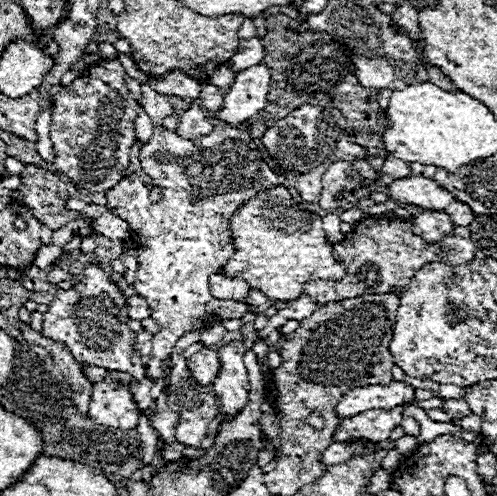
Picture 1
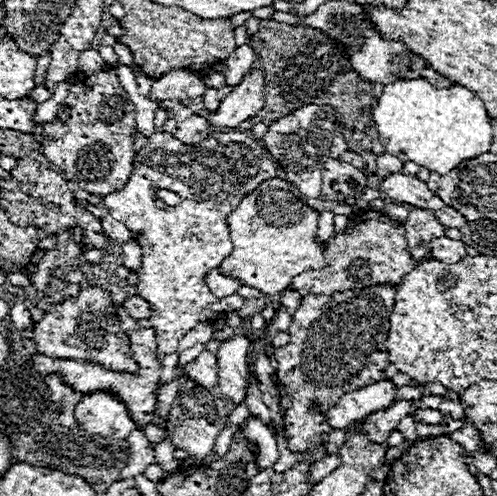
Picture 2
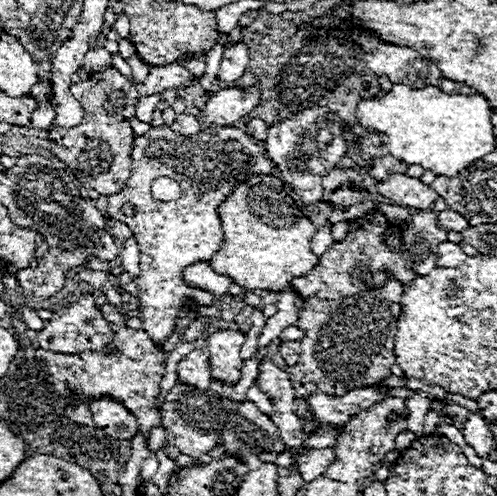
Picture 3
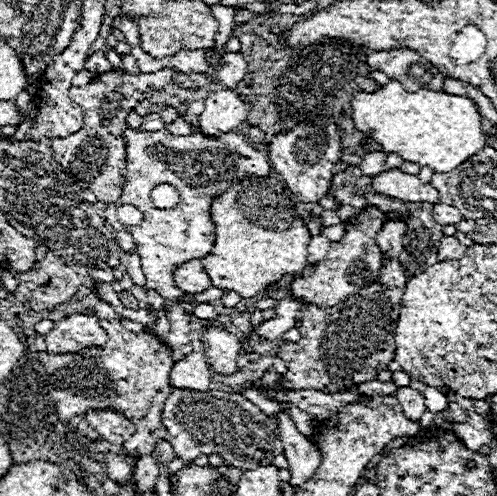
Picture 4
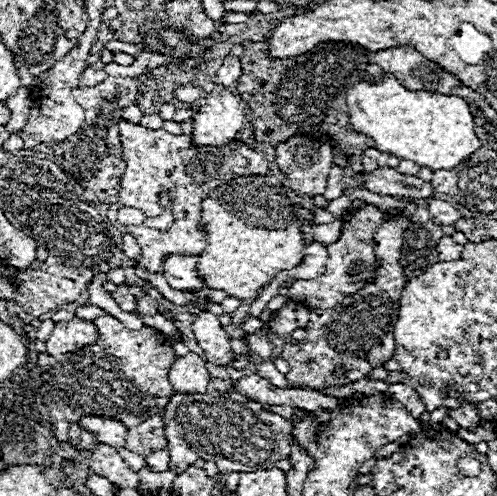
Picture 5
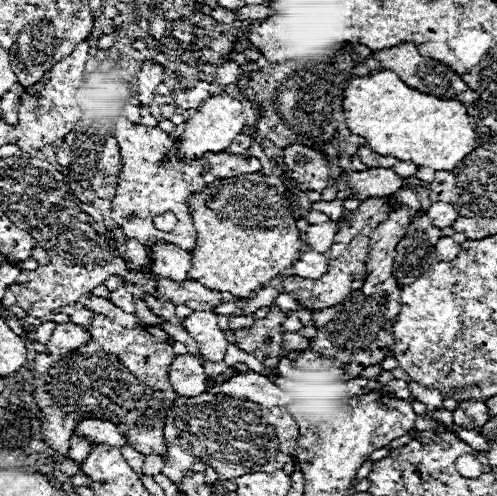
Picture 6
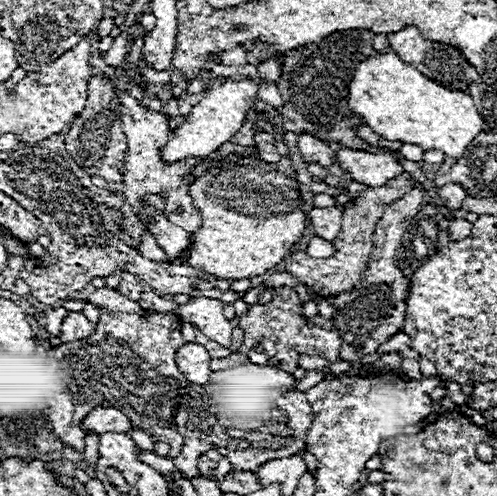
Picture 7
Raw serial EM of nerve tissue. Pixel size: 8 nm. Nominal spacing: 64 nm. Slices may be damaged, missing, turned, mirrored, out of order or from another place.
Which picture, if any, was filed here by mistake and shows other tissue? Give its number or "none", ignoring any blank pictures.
none

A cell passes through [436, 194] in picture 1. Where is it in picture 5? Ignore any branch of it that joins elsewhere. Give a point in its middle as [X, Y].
[385, 181]

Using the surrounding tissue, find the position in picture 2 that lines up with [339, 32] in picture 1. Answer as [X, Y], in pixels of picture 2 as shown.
[331, 31]

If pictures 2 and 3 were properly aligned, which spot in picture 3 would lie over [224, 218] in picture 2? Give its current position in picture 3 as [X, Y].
[220, 213]

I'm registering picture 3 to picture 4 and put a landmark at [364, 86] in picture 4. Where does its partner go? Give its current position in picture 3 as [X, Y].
[365, 83]

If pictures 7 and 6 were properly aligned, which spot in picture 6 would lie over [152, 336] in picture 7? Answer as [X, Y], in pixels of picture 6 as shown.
[144, 349]

